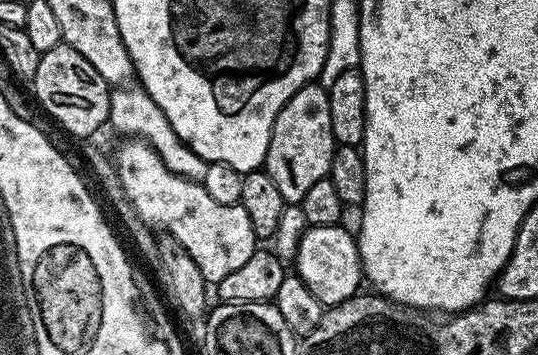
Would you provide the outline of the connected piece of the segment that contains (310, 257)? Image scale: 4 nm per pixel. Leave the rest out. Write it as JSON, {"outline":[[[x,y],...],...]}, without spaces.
{"outline":[[[309,226],[299,238],[298,252],[295,259],[296,275],[319,298],[323,306],[341,304],[358,295],[360,284],[363,284],[361,255],[357,249],[357,237],[345,226]]]}

